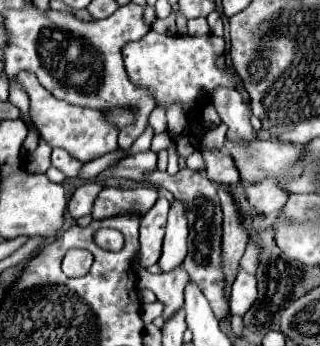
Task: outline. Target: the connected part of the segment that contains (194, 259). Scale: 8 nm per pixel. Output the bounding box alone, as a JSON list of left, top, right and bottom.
[144,168,228,320]

